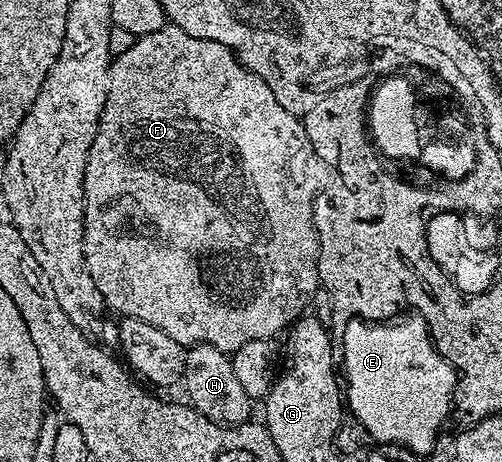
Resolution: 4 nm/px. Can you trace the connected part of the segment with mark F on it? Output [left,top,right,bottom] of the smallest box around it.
[83,23,323,402]

